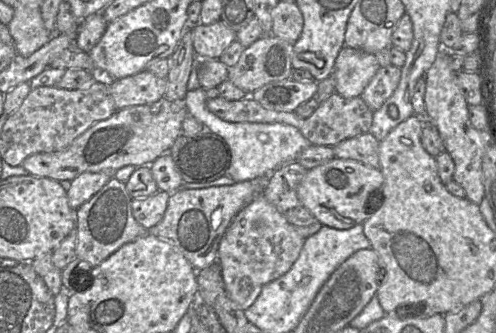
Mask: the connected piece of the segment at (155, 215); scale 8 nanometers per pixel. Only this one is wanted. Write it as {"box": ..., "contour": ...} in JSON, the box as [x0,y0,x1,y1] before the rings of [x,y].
{"box":[132,191,171,230],"contour":[[[158,191],[153,195],[132,199],[135,220],[147,230],[154,228],[164,217],[171,193]]]}

